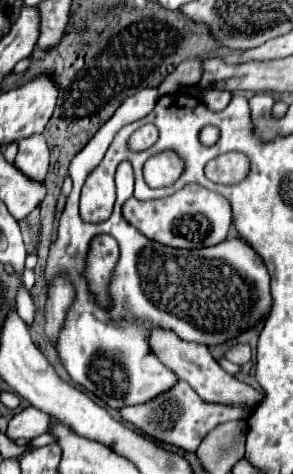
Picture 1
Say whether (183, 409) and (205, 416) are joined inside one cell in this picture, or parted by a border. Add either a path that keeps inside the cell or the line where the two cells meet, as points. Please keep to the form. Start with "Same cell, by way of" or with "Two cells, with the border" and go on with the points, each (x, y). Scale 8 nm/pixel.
Same cell, by way of (194, 411)

